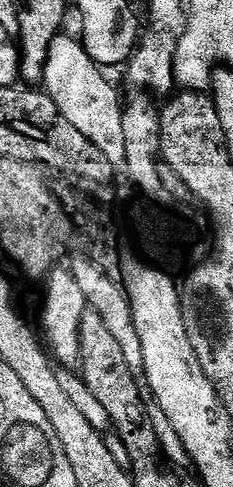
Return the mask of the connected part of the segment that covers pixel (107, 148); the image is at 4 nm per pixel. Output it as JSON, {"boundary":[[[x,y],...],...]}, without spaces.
{"boundary":[[[66,35],[53,39],[49,47],[45,73],[41,82],[42,88],[51,96],[53,103],[57,103],[57,111],[105,155],[105,159],[112,167],[123,165],[125,159],[125,139],[121,132],[121,119],[123,118],[123,105],[119,93],[111,86],[104,70],[96,65],[83,48],[82,40]]]}

